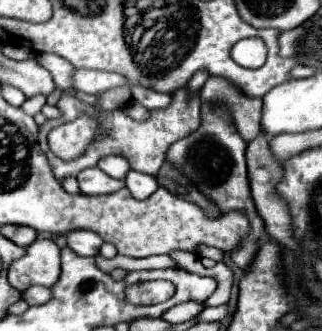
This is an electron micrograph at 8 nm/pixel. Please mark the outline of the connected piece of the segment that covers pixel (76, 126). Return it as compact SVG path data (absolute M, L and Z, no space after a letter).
M79 117L71 123L59 125L49 133L49 147L61 159L75 159L91 143L91 135L95 131L95 123L87 117Z

